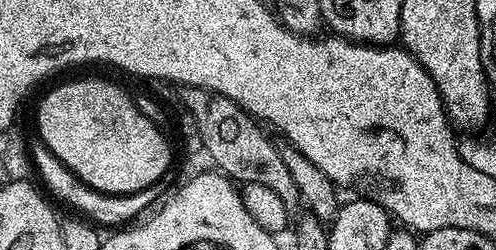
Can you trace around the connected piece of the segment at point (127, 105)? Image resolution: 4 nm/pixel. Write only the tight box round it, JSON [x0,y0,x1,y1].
[36,80,173,196]

